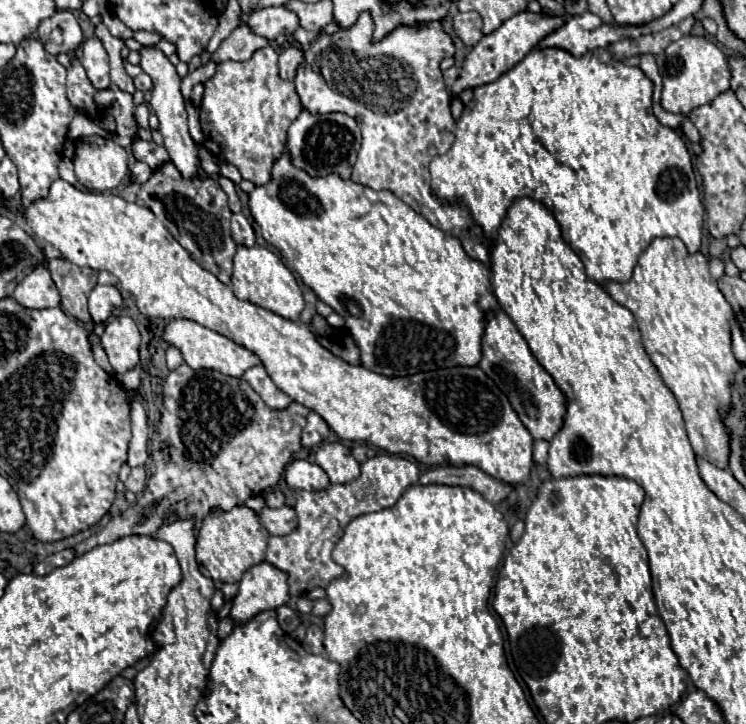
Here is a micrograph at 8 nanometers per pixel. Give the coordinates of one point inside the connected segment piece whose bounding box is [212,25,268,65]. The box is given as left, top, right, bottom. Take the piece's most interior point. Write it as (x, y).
(241, 44)

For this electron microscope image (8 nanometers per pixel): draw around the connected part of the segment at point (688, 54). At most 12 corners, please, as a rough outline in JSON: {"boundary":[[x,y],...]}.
{"boundary":[[684,35],[660,63],[662,107],[688,115],[730,89],[730,65]]}

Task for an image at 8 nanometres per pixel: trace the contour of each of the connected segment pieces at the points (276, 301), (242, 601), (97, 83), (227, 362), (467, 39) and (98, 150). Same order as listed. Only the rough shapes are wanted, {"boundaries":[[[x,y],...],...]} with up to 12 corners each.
{"boundaries":[[[238,247],[230,287],[286,319],[304,297],[266,247]],[[260,563],[248,569],[232,599],[242,625],[288,603],[288,575]],[[92,37],[82,43],[82,65],[92,85],[110,87],[108,53]],[[172,319],[162,339],[192,369],[230,377],[260,359],[190,319]],[[476,11],[456,13],[454,29],[466,45],[482,39]],[[100,135],[74,151],[88,191],[116,189],[128,173],[126,151]]]}

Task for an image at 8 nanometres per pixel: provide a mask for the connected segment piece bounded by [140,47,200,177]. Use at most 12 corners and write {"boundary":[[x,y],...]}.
{"boundary":[[144,47],[140,67],[154,83],[150,109],[172,163],[196,177],[180,77],[162,51]]}

